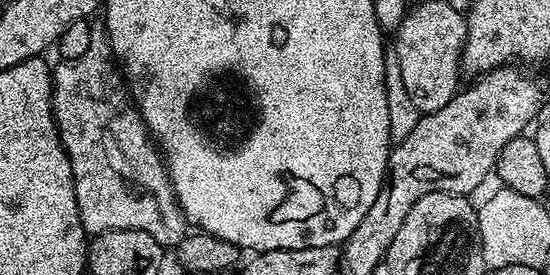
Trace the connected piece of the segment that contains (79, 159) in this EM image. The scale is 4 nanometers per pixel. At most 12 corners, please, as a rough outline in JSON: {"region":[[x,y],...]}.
{"region":[[105,26],[52,71],[91,236],[188,224]]}

